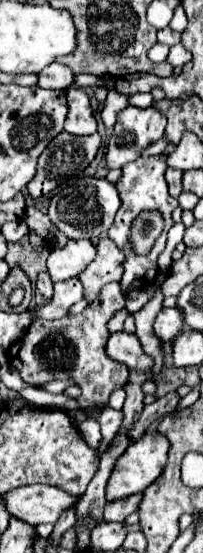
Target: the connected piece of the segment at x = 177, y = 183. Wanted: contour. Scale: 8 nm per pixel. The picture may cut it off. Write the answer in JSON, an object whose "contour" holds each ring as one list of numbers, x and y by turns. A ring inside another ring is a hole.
{"contour":[[167,168,167,172,165,172,165,180,167,180,167,184,169,184,169,194,173,196,173,198,177,198,183,190,181,190,181,170,173,170,173,168]]}

